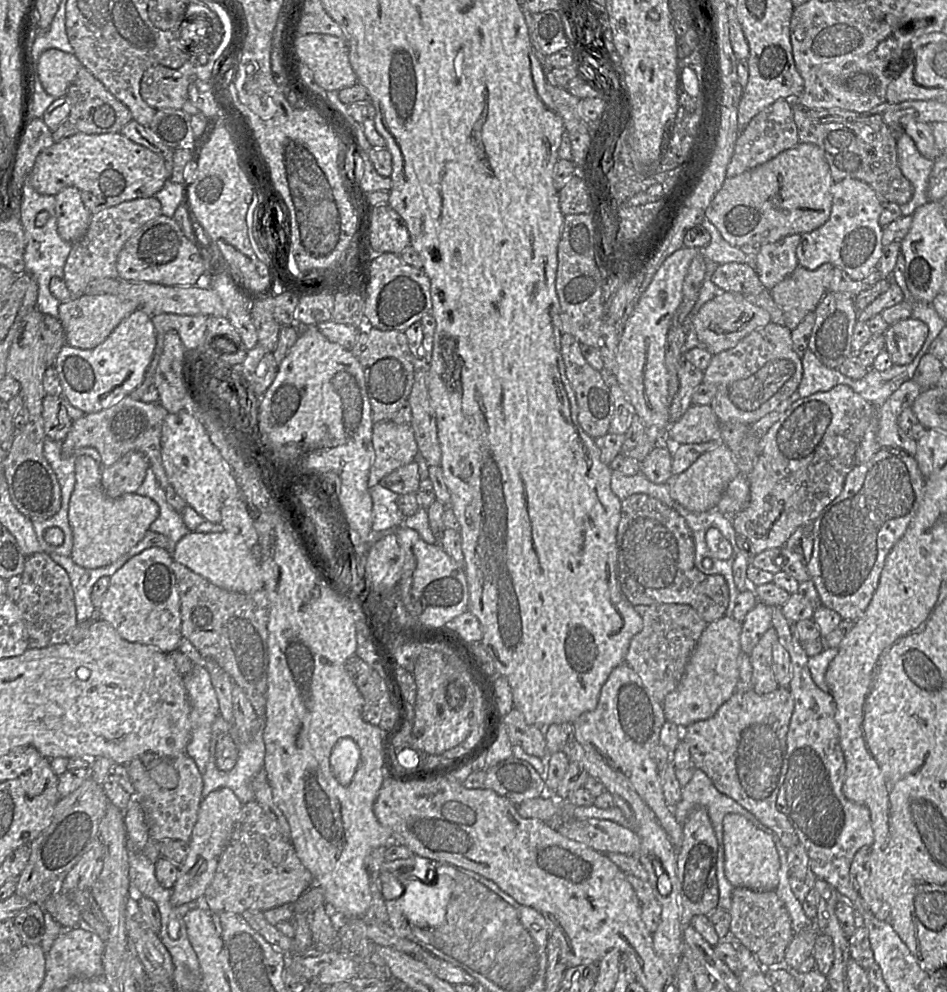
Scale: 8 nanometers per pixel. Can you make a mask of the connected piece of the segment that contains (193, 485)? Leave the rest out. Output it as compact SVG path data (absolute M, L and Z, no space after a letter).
M191 406L189 410L169 413L165 417L161 431L162 465L168 481L187 506L206 521L220 523L224 502L239 499L240 491L231 466L211 442L205 427L195 417L195 411Z

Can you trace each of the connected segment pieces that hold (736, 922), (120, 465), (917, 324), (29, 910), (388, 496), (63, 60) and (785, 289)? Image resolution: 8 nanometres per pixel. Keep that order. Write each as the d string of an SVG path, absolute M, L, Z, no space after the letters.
M734 888L729 908L730 937L737 945L749 949L764 968L783 966L785 951L793 938L791 919L783 901L775 891Z
M128 452L112 466L103 467L101 484L105 494L110 498L117 498L136 493L149 468L149 461L143 453Z
M909 317L890 325L883 336L885 350L893 364L906 365L921 350L928 336L928 326L921 320Z
M31 904L12 920L25 946L40 946L46 933L45 910Z
M380 483L370 488L372 498L372 530L382 531L402 525L404 515L398 508L398 494Z
M48 49L39 56L35 73L44 90L49 95L59 98L66 95L81 67L74 53Z
M830 263L816 270L800 265L785 279L770 290L770 295L781 308L785 326L794 330L803 318L813 312L827 292L833 269Z

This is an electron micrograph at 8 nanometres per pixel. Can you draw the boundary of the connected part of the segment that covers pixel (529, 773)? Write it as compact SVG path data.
M516 757L487 768L483 788L495 791L515 805L546 793L543 777L528 762Z

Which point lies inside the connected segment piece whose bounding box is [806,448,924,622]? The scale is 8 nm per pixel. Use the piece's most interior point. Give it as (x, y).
(852, 536)

